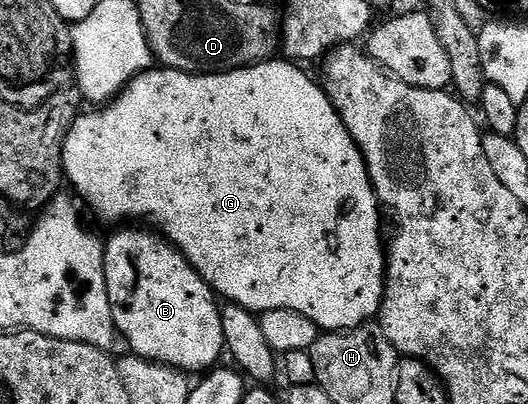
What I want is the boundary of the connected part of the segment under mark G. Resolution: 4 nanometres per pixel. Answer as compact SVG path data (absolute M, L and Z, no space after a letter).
M272 57L251 67L238 67L235 71L223 73L171 69L143 71L141 75L135 75L103 109L92 109L88 119L86 115L72 122L71 132L64 139L64 173L67 182L72 182L71 190L81 200L88 199L89 209L98 218L116 223L112 225L123 224L120 223L123 219L132 219L128 221L139 221L163 235L173 247L180 250L190 266L211 285L221 300L237 303L253 313L290 309L310 317L316 328L324 333L349 331L375 320L380 314L380 302L384 300L386 243L380 240L382 208L368 176L368 166L354 137L350 137L323 86L317 80L315 83L300 67L303 66Z

